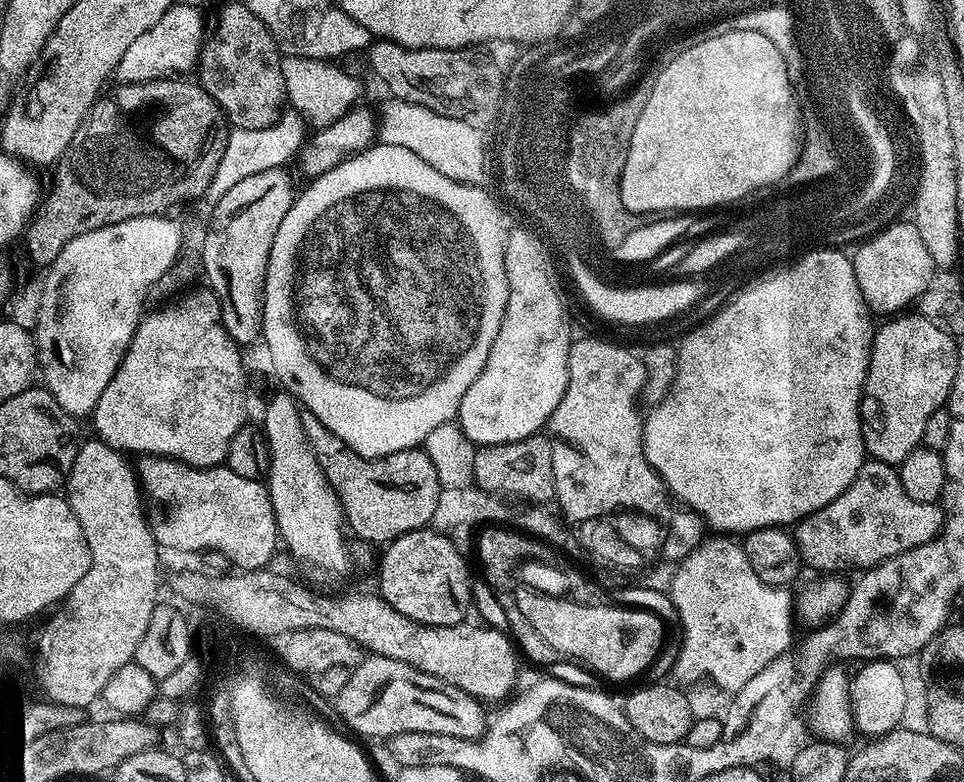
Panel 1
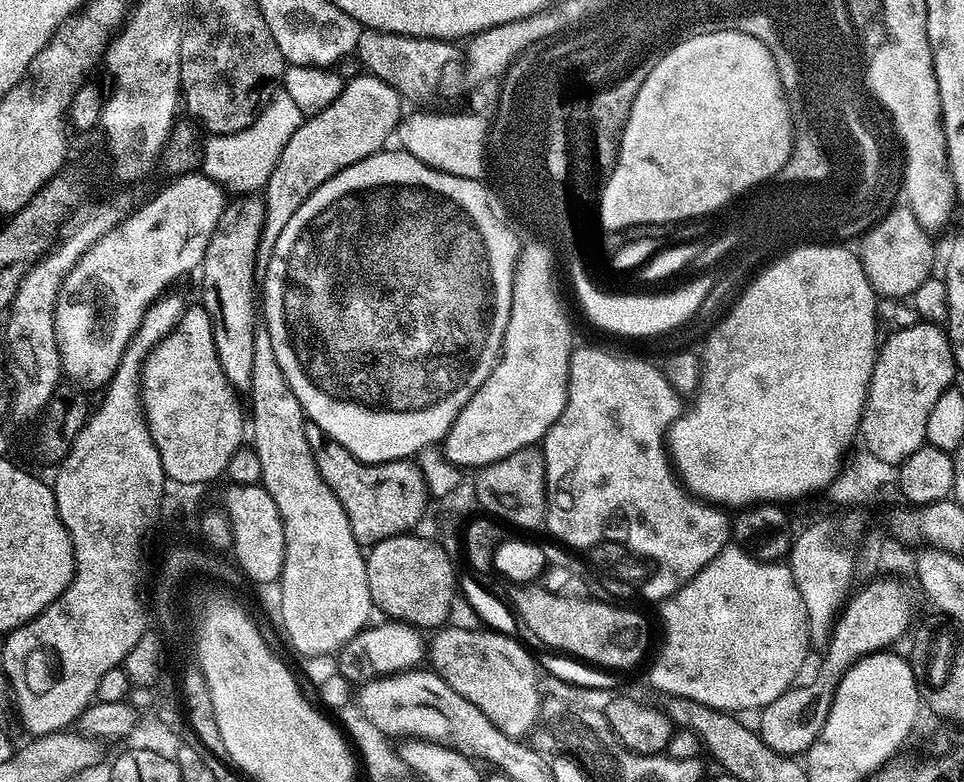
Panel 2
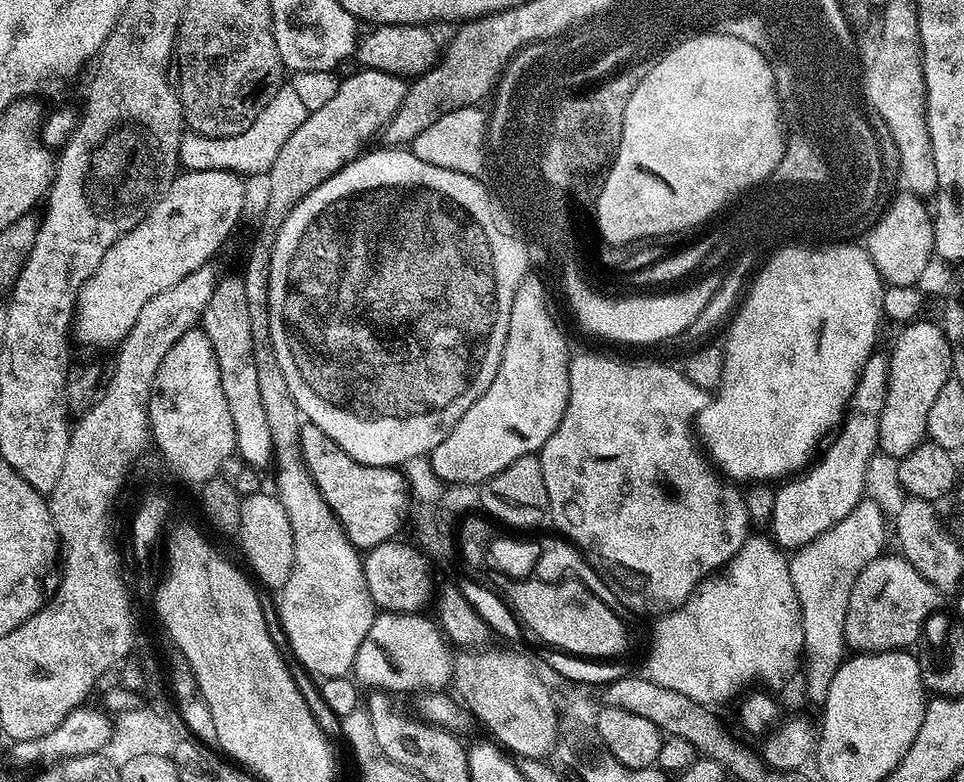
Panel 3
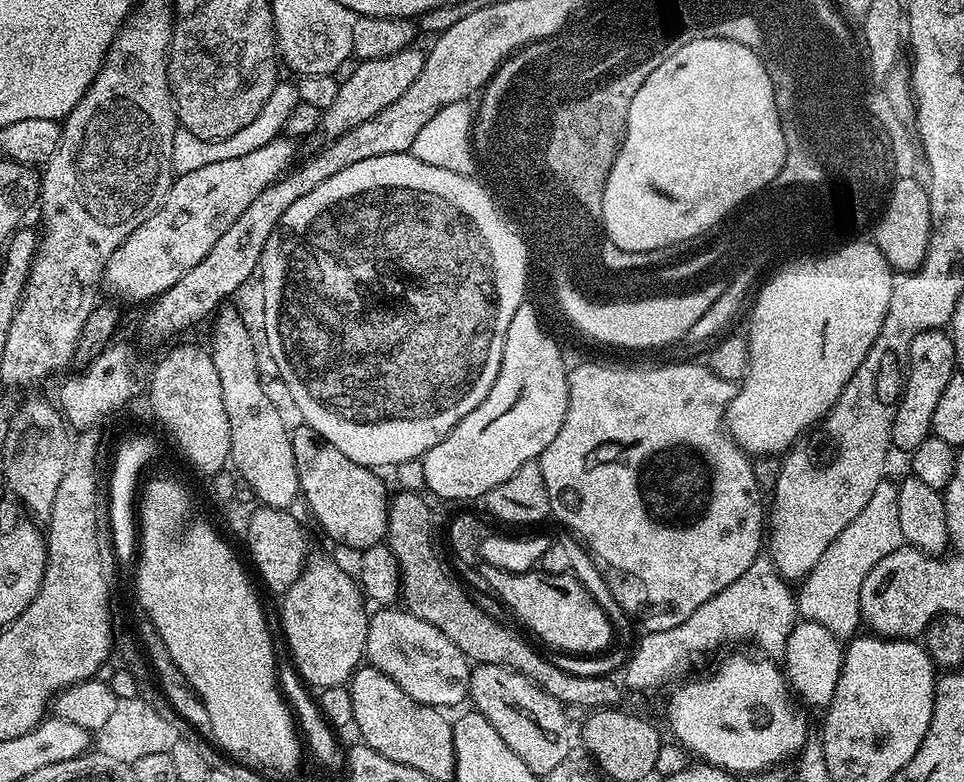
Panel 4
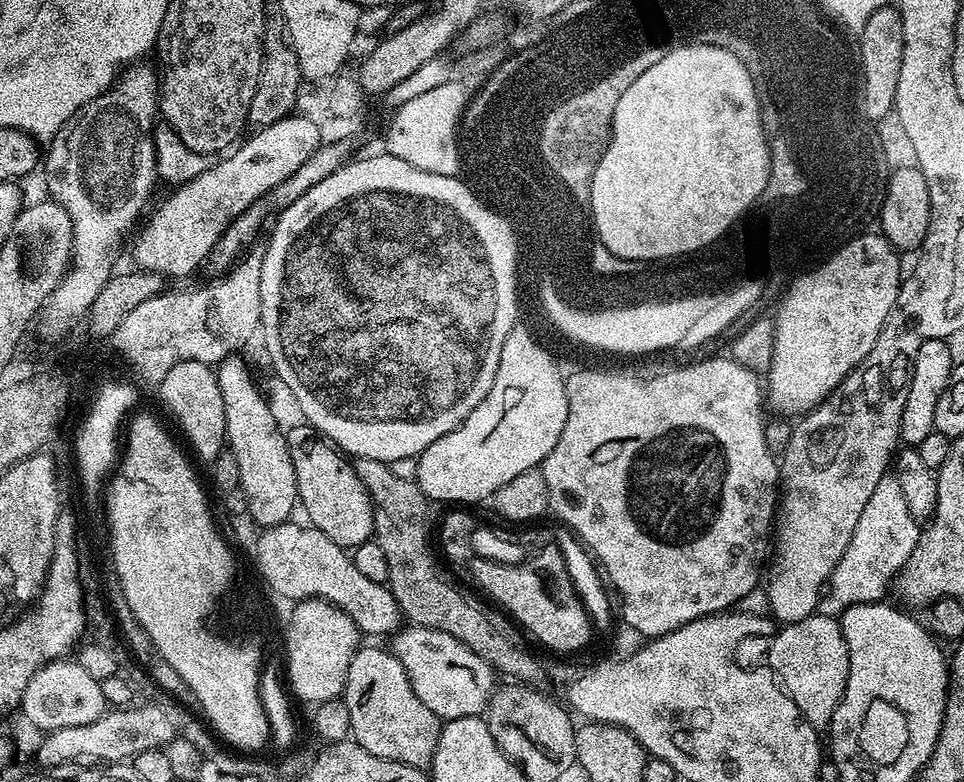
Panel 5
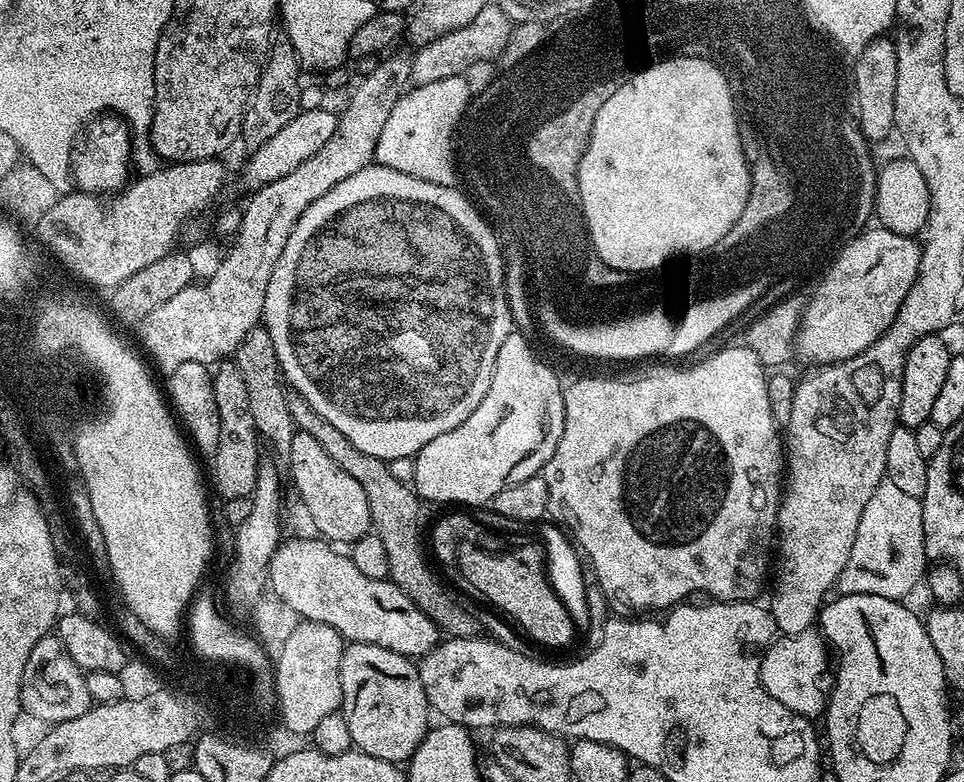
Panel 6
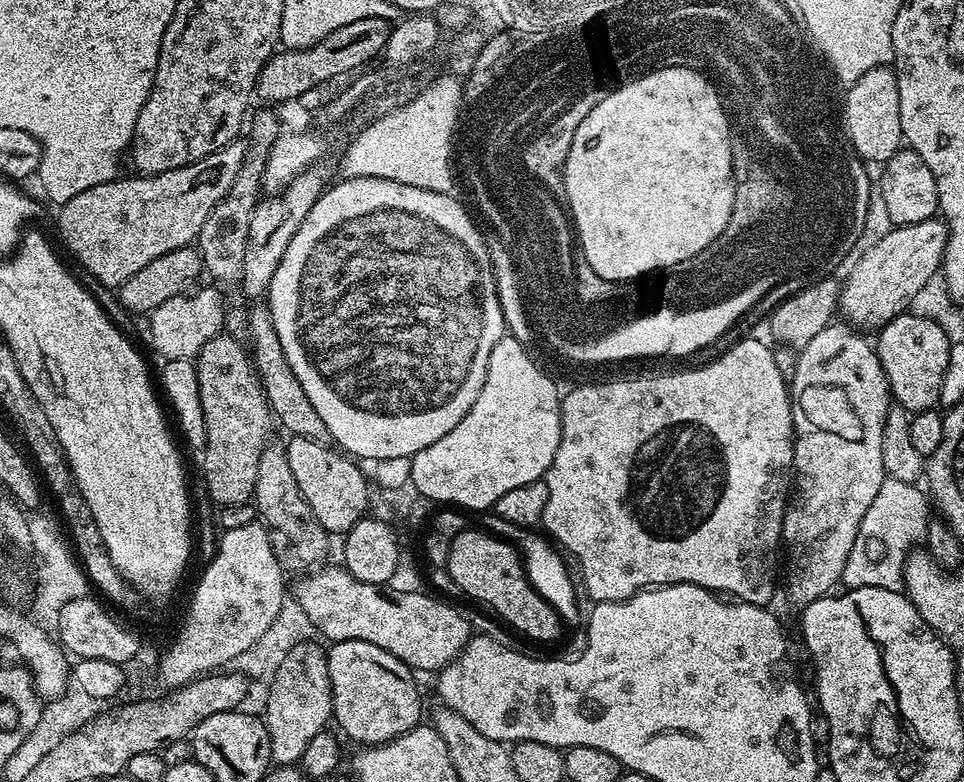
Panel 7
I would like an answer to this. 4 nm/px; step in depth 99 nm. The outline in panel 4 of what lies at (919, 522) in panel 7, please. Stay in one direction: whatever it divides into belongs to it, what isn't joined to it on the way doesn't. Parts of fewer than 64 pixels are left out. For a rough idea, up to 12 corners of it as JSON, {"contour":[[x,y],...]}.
{"contour":[[897,485],[862,514],[799,581],[801,621],[857,635],[866,574],[905,547]]}

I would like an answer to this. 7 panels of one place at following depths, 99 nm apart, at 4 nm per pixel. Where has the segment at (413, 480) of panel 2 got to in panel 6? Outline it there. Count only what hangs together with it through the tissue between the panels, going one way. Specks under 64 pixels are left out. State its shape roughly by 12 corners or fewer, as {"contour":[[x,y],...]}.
{"contour":[[294,432],[286,468],[325,541],[369,535],[358,478]]}

